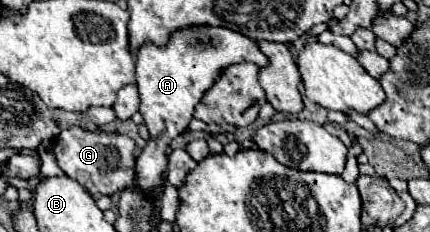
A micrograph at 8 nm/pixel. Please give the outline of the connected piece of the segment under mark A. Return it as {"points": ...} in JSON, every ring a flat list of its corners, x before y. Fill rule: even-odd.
{"points":[[192,25,192,27,184,27,184,29,174,31,174,33,170,35,168,43,162,45,162,47,158,47,158,45,154,45,154,43,144,43,144,45,138,49,138,53,136,53,136,87,138,87,138,95,140,95,140,113,142,113,142,117,144,117,144,123,146,123,148,131,150,131,150,141,148,141,148,145,144,147,144,151,140,153,140,157,136,159,138,185,144,185,144,189,160,189,160,193,162,193,162,185,164,185,164,169,168,167,166,145,168,145,174,137,180,135,180,129,188,129,188,123,190,123,192,117,194,117,194,109,196,109,196,105,200,103,200,99,204,97,204,93,216,83,216,79,222,75,222,71,224,71,226,67,234,65,234,63,244,63,244,61,246,61,246,63,254,63,254,65,258,65,258,67,268,67,268,57,260,51,258,41,254,41,254,39,242,35,242,33,236,33,236,31,232,31,232,29,226,29,226,27,212,27,212,25]]}

